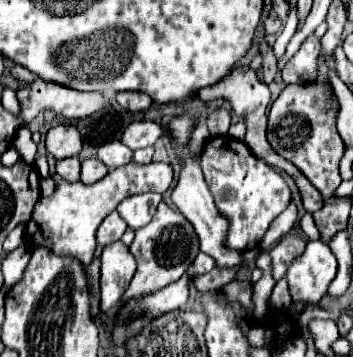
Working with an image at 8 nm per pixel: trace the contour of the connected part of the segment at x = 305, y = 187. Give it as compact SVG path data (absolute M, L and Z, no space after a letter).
M292 168L292 170L290 170L290 176L294 178L294 182L296 182L296 186L298 186L300 194L302 194L302 204L304 204L306 212L316 212L316 210L320 210L320 208L324 206L324 198L320 196L320 192L300 174L300 170Z

